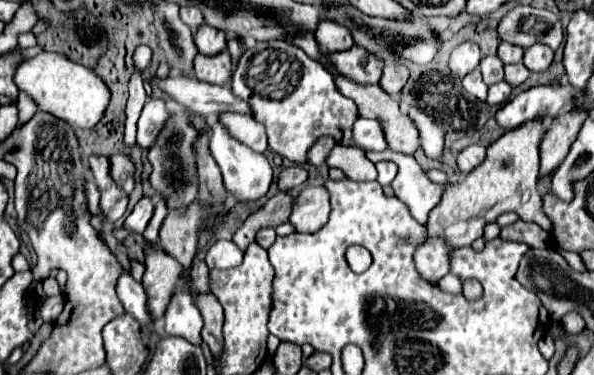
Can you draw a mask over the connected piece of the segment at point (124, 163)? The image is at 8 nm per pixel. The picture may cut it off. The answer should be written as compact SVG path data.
M115 154L109 158L109 164L111 164L113 180L117 180L119 188L125 194L131 194L131 190L133 190L133 164L131 164L131 160L127 156Z

